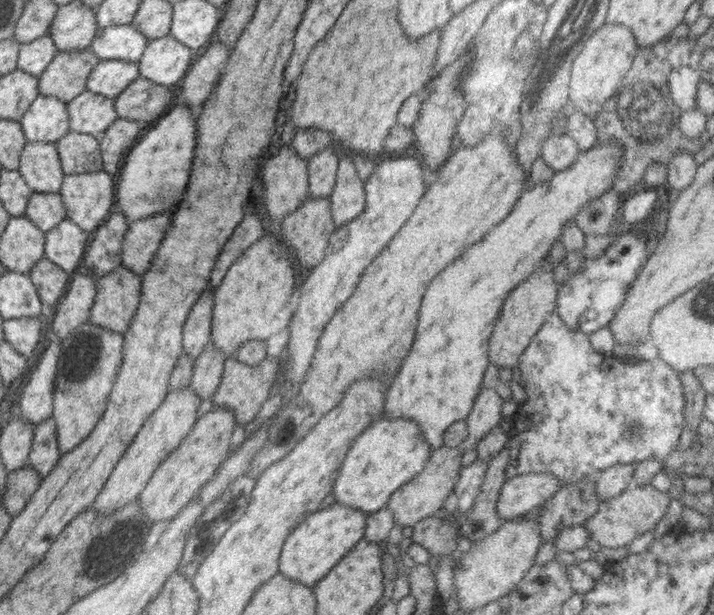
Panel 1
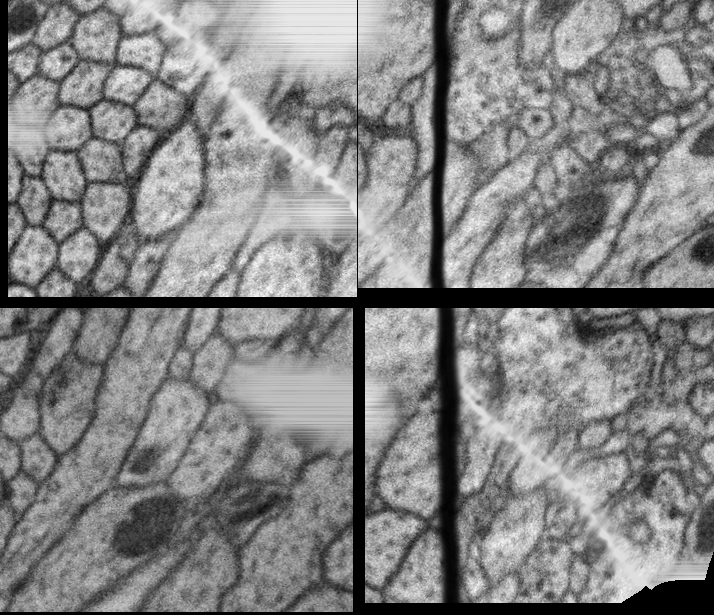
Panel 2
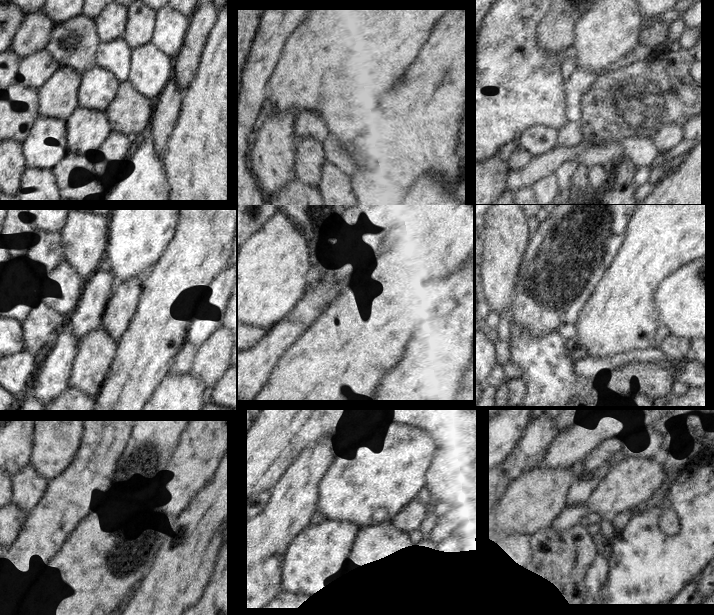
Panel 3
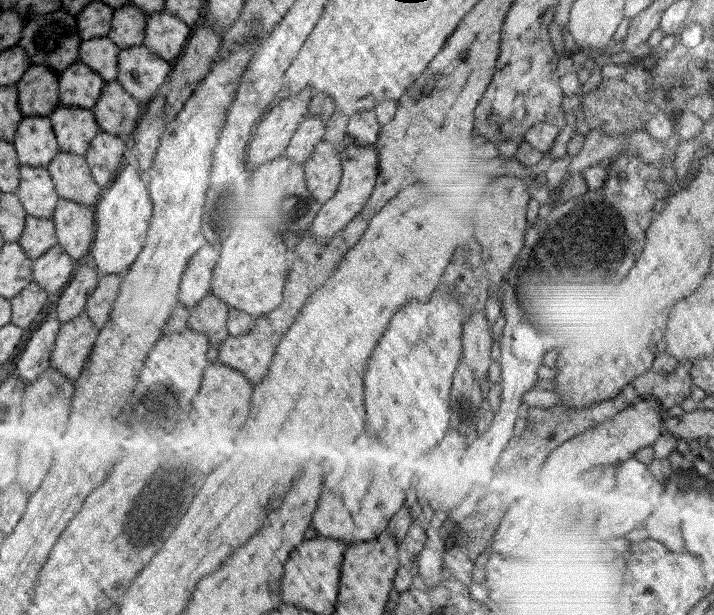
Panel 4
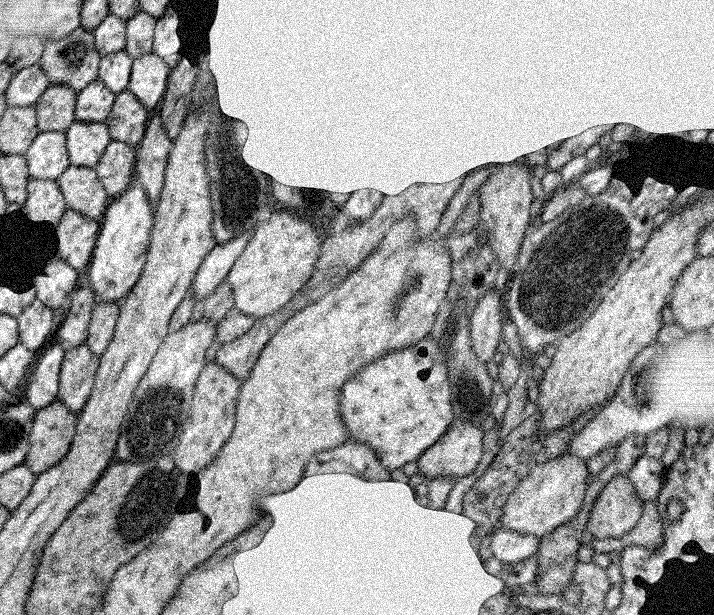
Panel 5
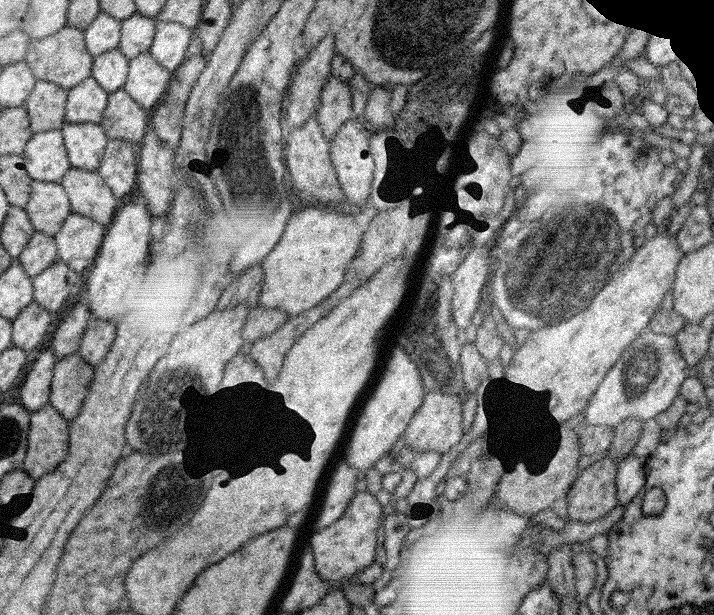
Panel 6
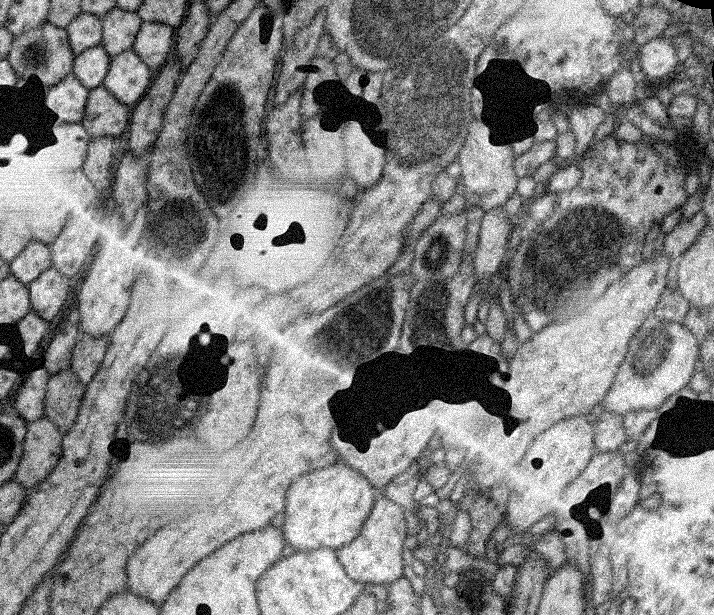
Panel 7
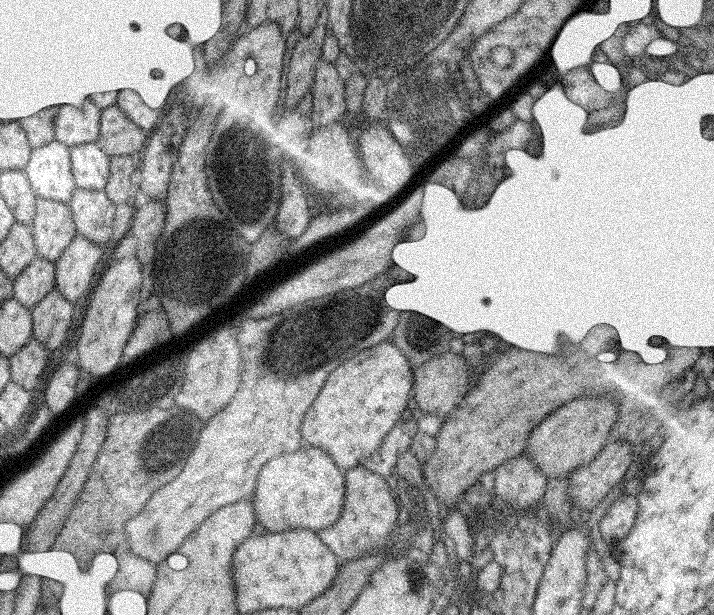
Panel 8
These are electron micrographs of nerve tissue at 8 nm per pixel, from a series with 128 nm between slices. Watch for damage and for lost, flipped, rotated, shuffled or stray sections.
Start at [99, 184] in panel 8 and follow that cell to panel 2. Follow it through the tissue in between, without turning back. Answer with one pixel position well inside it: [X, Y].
[113, 121]

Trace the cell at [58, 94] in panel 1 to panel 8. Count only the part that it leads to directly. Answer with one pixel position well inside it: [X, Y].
[38, 122]

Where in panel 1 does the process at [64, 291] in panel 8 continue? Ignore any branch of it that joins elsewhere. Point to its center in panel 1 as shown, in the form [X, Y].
[87, 197]

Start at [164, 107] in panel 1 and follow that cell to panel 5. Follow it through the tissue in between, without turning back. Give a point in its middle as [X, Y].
[128, 121]

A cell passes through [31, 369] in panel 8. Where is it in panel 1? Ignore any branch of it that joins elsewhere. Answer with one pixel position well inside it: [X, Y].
[50, 280]

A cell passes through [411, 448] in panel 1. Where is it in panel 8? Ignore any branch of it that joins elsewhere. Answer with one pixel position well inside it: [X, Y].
[305, 491]

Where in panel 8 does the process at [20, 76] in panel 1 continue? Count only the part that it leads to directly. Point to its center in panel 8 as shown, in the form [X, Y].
[12, 150]

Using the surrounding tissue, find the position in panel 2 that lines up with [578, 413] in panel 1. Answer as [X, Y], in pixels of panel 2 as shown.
[556, 379]

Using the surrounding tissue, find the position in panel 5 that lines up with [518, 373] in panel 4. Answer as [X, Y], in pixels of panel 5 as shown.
[528, 371]

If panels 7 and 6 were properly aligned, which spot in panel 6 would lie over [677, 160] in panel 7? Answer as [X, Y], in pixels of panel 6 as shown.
[671, 160]

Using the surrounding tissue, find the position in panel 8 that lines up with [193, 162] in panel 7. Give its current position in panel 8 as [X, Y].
[217, 186]

